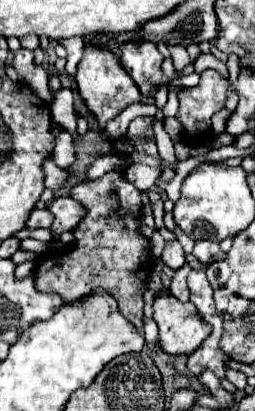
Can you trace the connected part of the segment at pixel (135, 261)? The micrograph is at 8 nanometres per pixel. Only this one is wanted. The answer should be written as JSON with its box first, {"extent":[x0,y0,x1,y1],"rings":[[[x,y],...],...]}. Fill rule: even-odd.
{"extent":[36,171,152,329],"rings":[[[112,171],[100,179],[78,183],[72,187],[70,197],[80,201],[88,213],[74,229],[76,243],[58,255],[56,265],[50,265],[48,271],[36,275],[38,291],[58,293],[66,303],[70,303],[90,295],[94,287],[102,287],[116,297],[122,315],[142,329],[142,293],[152,269],[152,255],[150,241],[138,231],[142,207],[140,191],[122,177],[122,171]]]}

